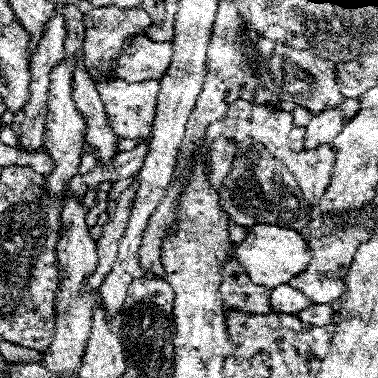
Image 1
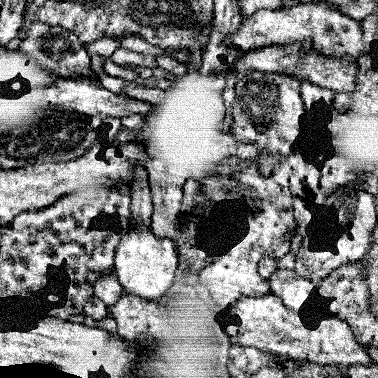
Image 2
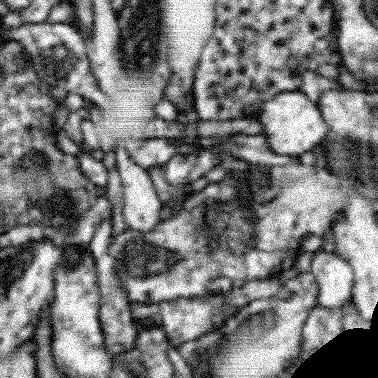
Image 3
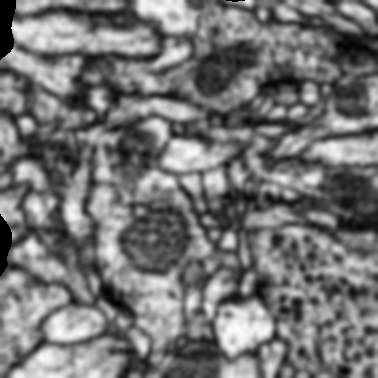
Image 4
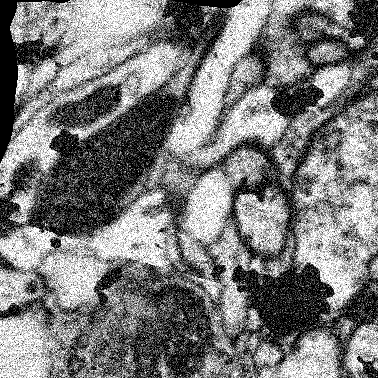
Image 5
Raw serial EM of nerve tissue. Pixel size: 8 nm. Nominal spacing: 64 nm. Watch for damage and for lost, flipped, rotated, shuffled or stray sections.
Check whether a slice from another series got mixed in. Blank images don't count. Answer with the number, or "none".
5

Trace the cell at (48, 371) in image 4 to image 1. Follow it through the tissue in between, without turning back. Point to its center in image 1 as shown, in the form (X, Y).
(369, 136)

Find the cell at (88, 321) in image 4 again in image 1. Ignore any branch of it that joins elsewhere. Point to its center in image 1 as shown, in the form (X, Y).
(325, 127)

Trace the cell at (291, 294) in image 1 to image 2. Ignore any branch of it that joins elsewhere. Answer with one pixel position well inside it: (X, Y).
(108, 289)

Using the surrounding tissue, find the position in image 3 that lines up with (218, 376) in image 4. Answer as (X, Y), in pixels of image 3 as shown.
(354, 137)

